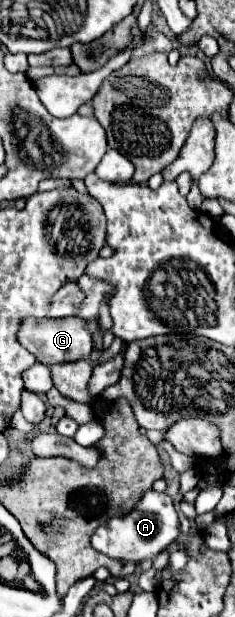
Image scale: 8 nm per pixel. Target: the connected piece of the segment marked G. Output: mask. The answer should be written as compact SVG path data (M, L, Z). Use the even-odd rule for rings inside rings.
M29 316L19 326L17 336L19 336L19 342L23 344L23 348L27 348L37 358L37 362L41 362L45 366L53 366L53 364L61 364L61 362L75 362L79 358L89 358L89 354L93 350L93 338L91 338L91 332L87 330L87 322L79 320L77 316L59 318L59 320L51 320L51 318L35 320Z

